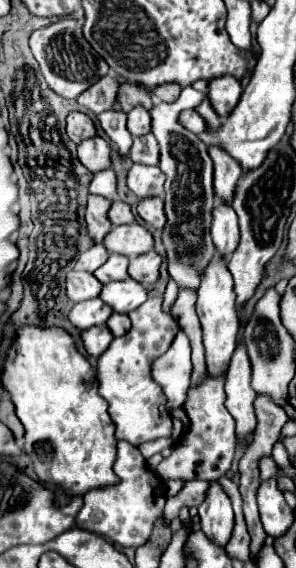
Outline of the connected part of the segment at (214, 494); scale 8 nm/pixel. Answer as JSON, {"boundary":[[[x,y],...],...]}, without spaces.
{"boundary":[[[216,482],[210,484],[206,500],[198,506],[198,516],[200,516],[202,532],[212,542],[216,542],[218,546],[224,548],[228,544],[228,538],[232,536],[234,512],[232,512],[232,504],[230,504],[226,492],[220,488],[220,484],[216,484]]]}

